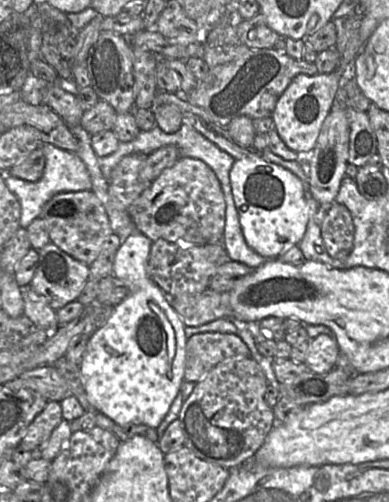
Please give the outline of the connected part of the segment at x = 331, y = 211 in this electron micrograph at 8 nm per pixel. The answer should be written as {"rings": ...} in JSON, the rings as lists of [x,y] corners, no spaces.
{"rings":[[[336,201],[327,206],[320,232],[325,249],[331,257],[335,258],[341,250],[351,250],[354,244],[355,228],[347,207]]]}

